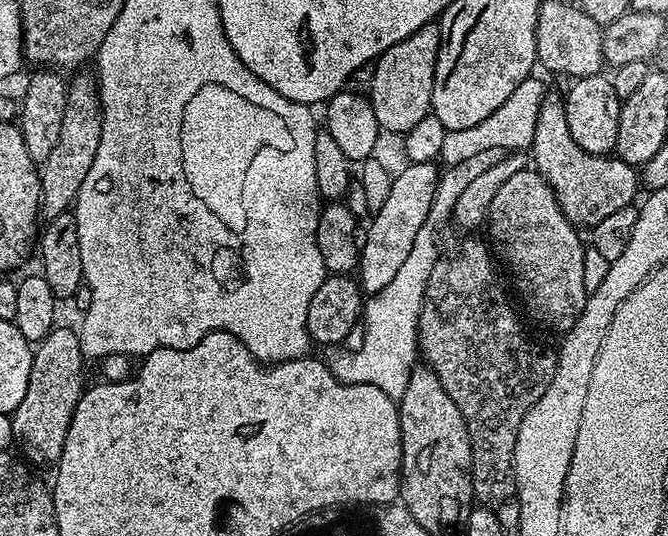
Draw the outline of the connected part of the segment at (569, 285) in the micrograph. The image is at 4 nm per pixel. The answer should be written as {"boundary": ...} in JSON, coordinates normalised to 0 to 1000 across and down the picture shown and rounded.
{"boundary":[[[801,317],[769,325],[740,364],[729,396],[729,422],[729,446],[741,476],[747,483],[750,478],[772,513],[772,537],[784,558],[786,578],[805,603],[834,612],[834,621],[849,619],[871,586],[883,550],[882,532],[874,532],[877,455],[868,450],[862,420],[841,399],[826,349]]]}

